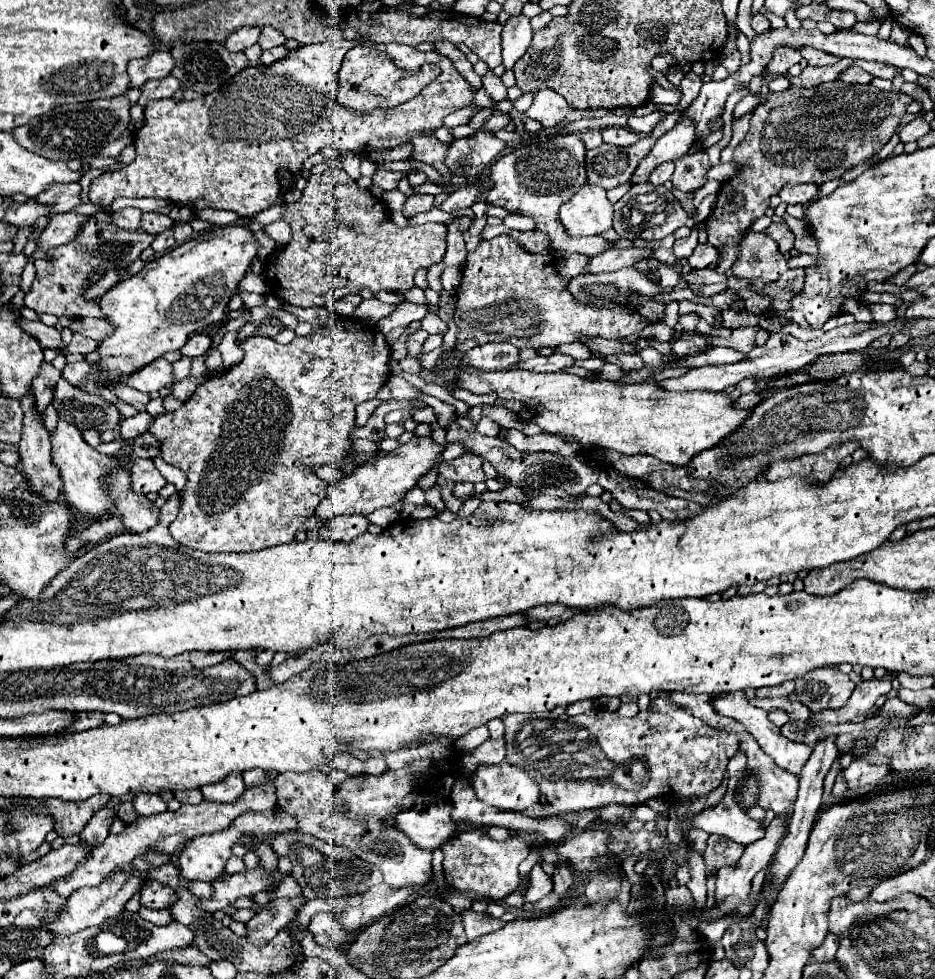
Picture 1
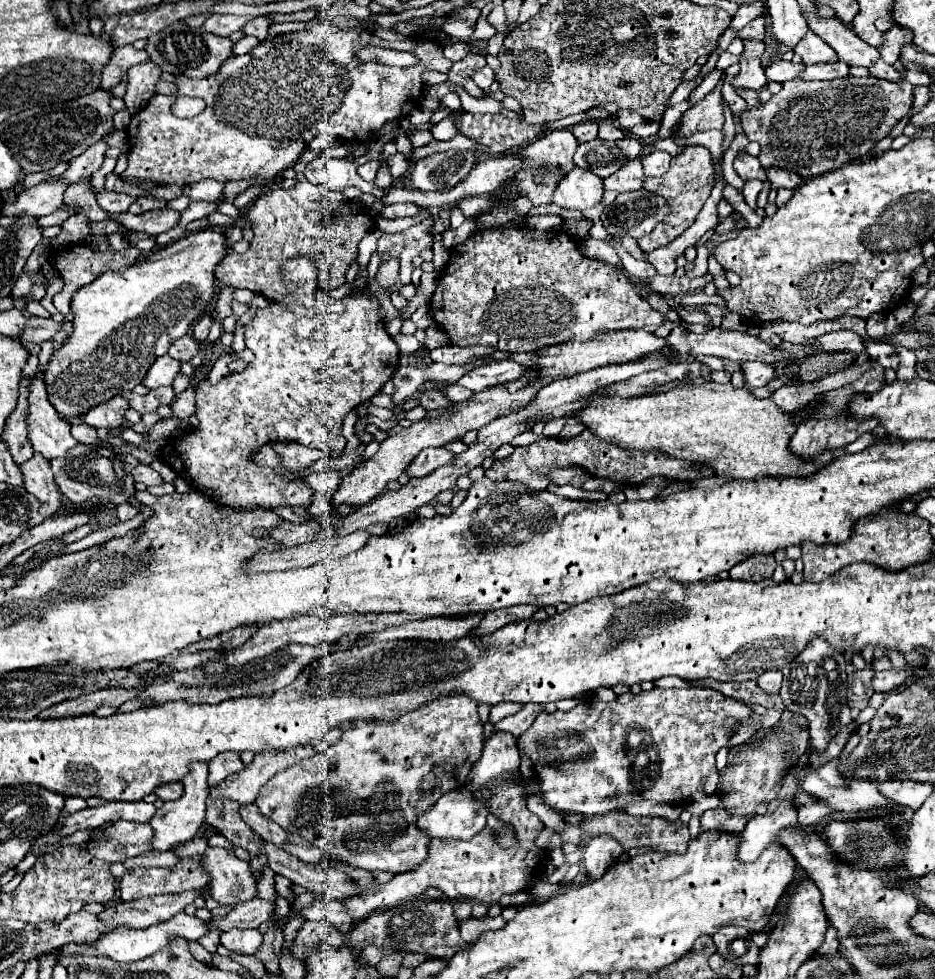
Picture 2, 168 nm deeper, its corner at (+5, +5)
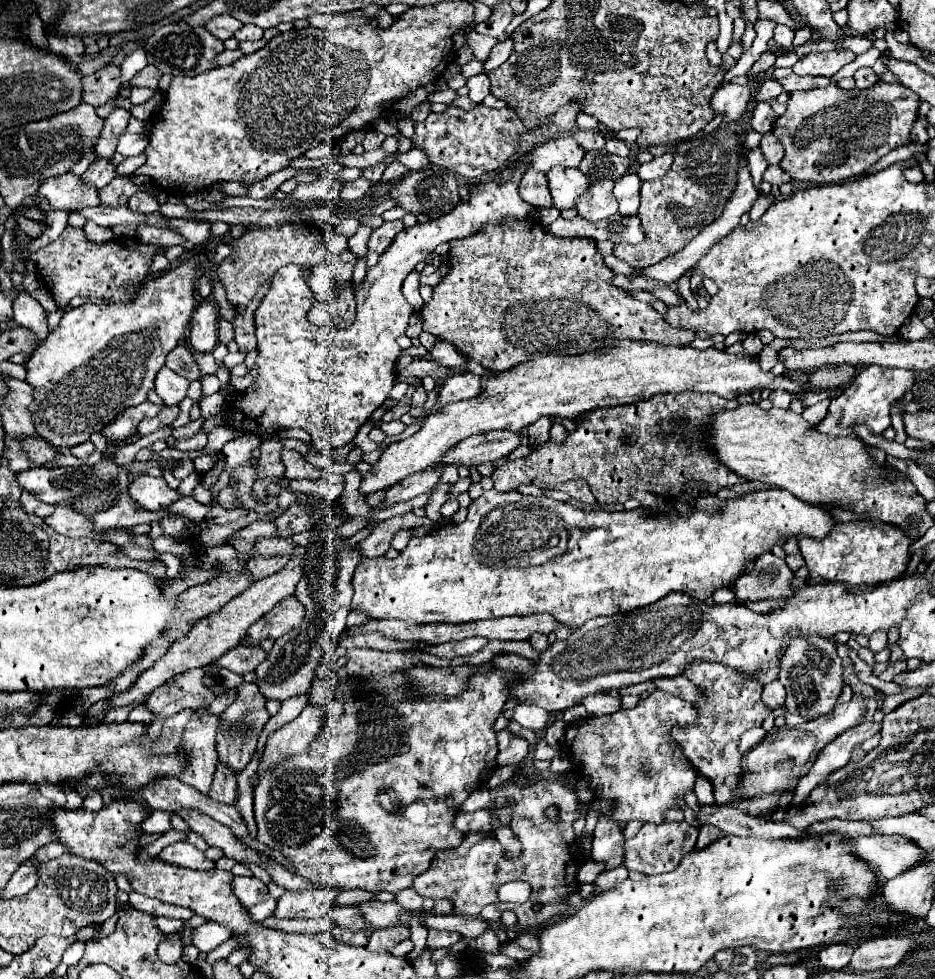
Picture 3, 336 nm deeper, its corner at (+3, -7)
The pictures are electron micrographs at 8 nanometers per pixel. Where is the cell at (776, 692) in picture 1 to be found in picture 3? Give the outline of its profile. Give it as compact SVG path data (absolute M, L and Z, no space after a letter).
M774 680L774 682L766 684L764 690L762 690L762 700L764 700L764 704L770 706L770 708L782 706L782 704L784 704L784 698L786 698L786 690L784 690L784 686L780 684L780 680Z

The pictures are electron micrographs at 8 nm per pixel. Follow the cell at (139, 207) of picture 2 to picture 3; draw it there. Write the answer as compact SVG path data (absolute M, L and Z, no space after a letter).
M136 192L128 200L128 206L134 212L140 212L140 214L154 214L154 212L158 212L158 200L154 196L150 196L148 192Z

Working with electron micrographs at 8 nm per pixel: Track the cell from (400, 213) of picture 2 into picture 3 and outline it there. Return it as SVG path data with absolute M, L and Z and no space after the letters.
M394 220L394 222L384 222L382 226L374 228L372 234L370 234L370 240L368 240L368 248L382 254L384 248L388 248L388 244L396 238L396 234L402 230L402 222L400 220Z

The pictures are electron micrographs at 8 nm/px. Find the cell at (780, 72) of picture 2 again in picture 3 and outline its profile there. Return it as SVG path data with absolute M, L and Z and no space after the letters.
M766 80L762 86L760 86L760 90L758 90L758 94L754 96L754 102L768 102L768 100L774 100L780 92L784 92L782 88L780 88L780 84L776 82L776 80Z

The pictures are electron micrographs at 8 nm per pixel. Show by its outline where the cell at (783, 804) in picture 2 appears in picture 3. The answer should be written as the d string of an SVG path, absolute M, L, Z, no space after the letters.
M864 718L858 726L842 732L838 738L834 738L830 744L826 744L820 750L818 760L810 768L812 772L806 774L798 782L794 800L804 800L804 796L808 796L808 792L812 792L812 788L816 788L816 784L820 784L820 780L824 780L824 776L828 776L830 772L836 772L838 768L846 766L854 746L858 746L864 740L872 738L876 732L880 732L880 728L882 728L882 722L876 722L872 718L870 720Z

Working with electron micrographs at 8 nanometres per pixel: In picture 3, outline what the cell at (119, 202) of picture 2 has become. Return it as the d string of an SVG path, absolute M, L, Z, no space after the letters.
M116 176L110 180L108 186L100 188L100 202L108 206L124 206L132 194L140 190L138 184L132 182L132 176Z

